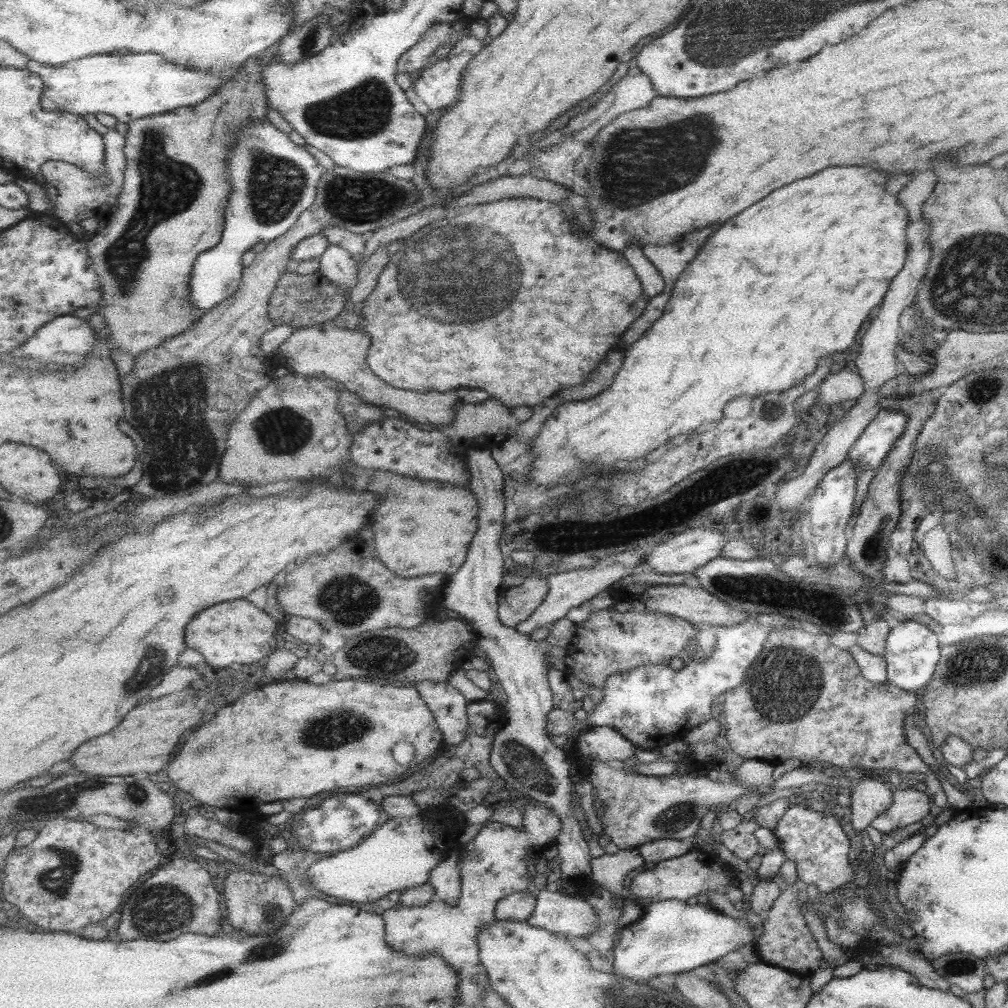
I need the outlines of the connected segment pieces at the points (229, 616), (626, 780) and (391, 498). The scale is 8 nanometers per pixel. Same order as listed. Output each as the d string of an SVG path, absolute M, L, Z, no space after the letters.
M247 599L223 602L203 610L195 622L187 626L187 646L199 650L211 666L217 666L217 670L238 663L245 668L268 658L281 646L275 640L279 622L271 618L268 610L261 610Z
M591 757L589 760L590 768L586 779L591 784L593 795L600 798L604 804L603 820L601 821L604 831L617 843L620 850L637 849L638 846L657 839L697 839L703 816L707 814L707 810L724 809L724 806L730 802L735 802L746 788L758 792L759 796L765 795L773 790L774 784L771 777L774 765L759 759L744 759L743 764L732 774L735 779L733 783L714 782L706 776L698 777L694 774L689 776L675 773L660 777L641 775L628 771L624 766L609 765L597 758Z
M385 469L375 470L368 484L365 490L382 498L381 506L375 510L373 530L379 559L389 570L413 578L433 574L453 576L462 569L479 530L478 498L470 488L405 477Z

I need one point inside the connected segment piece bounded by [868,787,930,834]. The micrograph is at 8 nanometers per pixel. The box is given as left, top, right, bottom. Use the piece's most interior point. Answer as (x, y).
(908, 806)

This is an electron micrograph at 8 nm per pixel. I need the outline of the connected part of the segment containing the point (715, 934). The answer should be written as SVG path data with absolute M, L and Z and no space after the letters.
M660 900L645 905L641 920L625 925L620 930L620 938L614 947L613 971L620 977L633 982L655 981L660 974L677 974L695 970L699 966L714 963L724 954L737 950L739 946L753 942L753 928L747 921L727 917L709 905L696 903L689 905L681 900Z

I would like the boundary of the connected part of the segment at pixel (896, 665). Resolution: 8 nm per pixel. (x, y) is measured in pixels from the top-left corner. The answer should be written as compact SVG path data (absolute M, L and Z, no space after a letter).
M912 618L896 624L887 634L885 650L882 654L886 662L886 683L907 692L914 692L929 683L935 665L939 660L939 647L937 636L931 629L921 625Z

